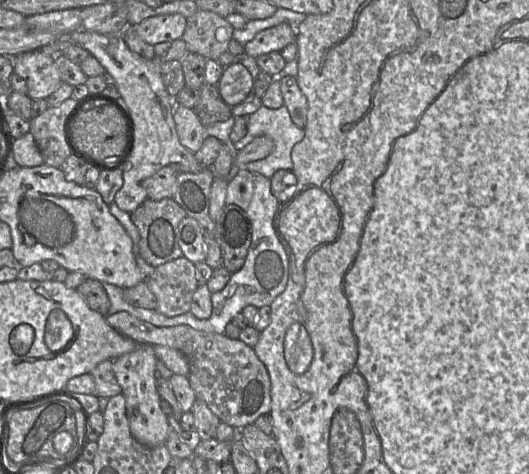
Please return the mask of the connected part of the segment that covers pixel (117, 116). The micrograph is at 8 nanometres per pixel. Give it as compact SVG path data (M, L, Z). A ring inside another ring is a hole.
M92 100L86 103L71 124L72 140L75 146L88 155L101 161L120 158L127 150L129 124L123 114L105 100Z

